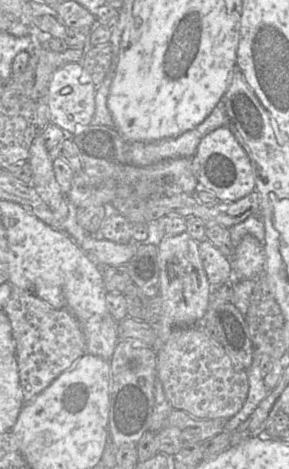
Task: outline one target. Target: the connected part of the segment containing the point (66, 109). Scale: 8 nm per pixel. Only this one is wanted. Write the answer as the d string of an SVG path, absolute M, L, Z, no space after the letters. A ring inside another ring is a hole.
M68 63L58 68L48 87L51 123L59 126L67 135L73 135L78 129L91 124L95 112L96 89L81 63Z

